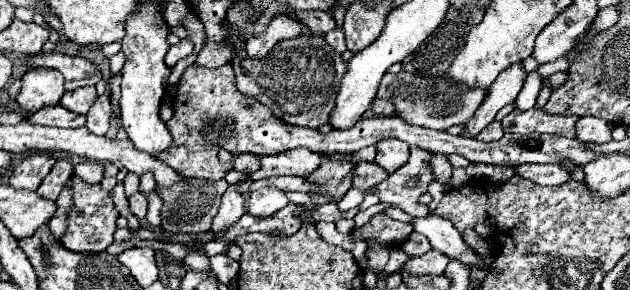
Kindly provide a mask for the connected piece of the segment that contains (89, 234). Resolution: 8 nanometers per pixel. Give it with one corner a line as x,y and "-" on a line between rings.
71,178
67,182
67,186
73,186
73,190
75,190
75,208
71,210
69,228
63,234
61,244
65,248
69,248
71,252
101,252
101,250
105,250
107,246
113,244
113,234
117,230
117,218
119,218
119,212
111,202
109,192
105,192
99,184
89,186
81,178
79,180

